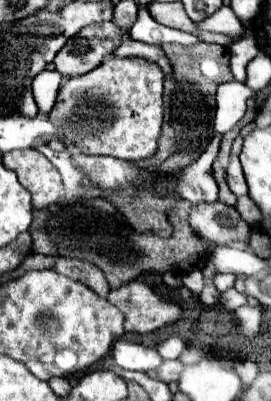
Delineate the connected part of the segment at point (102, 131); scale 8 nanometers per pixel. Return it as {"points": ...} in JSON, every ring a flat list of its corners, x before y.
{"points":[[112,56,96,70,68,78,48,118,74,132,72,144,78,144,82,154,106,154,132,162,152,158,162,130,162,80,164,72,156,62]]}

